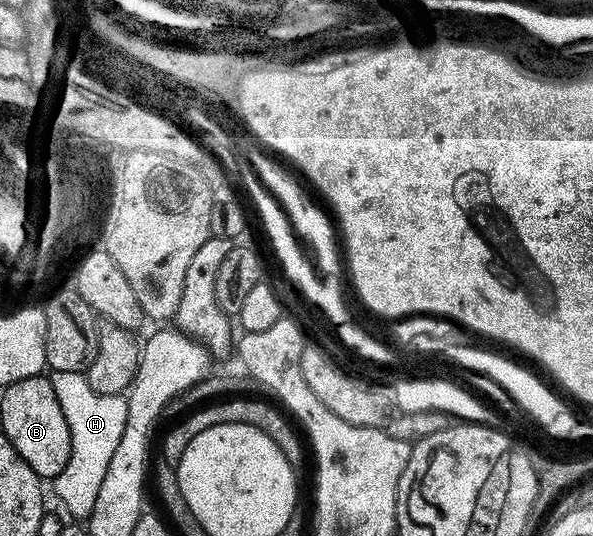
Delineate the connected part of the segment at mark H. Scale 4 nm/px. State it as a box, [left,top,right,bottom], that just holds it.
[50,371,127,517]

